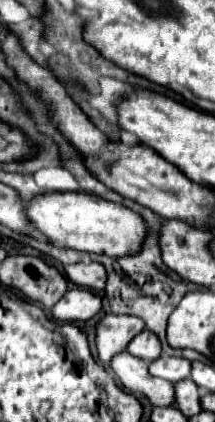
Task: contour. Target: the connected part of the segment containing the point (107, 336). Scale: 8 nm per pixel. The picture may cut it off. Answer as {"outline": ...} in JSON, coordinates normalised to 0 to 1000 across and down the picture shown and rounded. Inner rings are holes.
{"outline":[[[479,746],[442,775],[442,813],[451,841],[488,874],[507,874],[507,846],[526,836],[563,836],[600,808],[674,775],[674,765],[609,746]]]}

